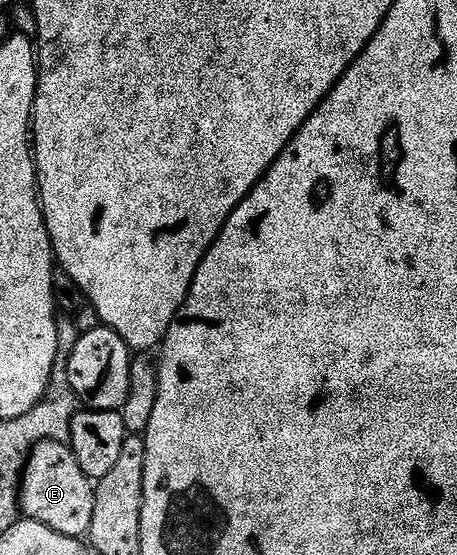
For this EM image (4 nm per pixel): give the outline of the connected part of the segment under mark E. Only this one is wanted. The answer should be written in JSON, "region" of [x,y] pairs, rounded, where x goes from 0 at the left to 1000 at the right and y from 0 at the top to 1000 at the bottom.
{"region":[[[90,795],[63,820],[55,840],[55,856],[48,859],[44,917],[57,935],[81,937],[90,946],[120,955],[123,960],[147,968],[175,971],[193,964],[199,948],[199,932],[206,926],[206,870],[184,854],[166,829],[166,822],[153,802],[129,795]]]}

